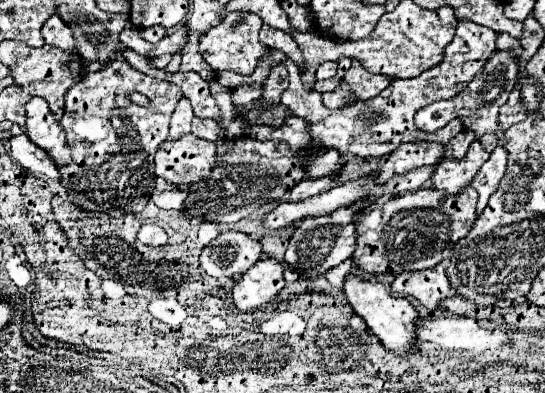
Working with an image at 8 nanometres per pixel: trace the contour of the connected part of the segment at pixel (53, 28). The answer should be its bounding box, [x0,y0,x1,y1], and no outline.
[42,16,76,52]

